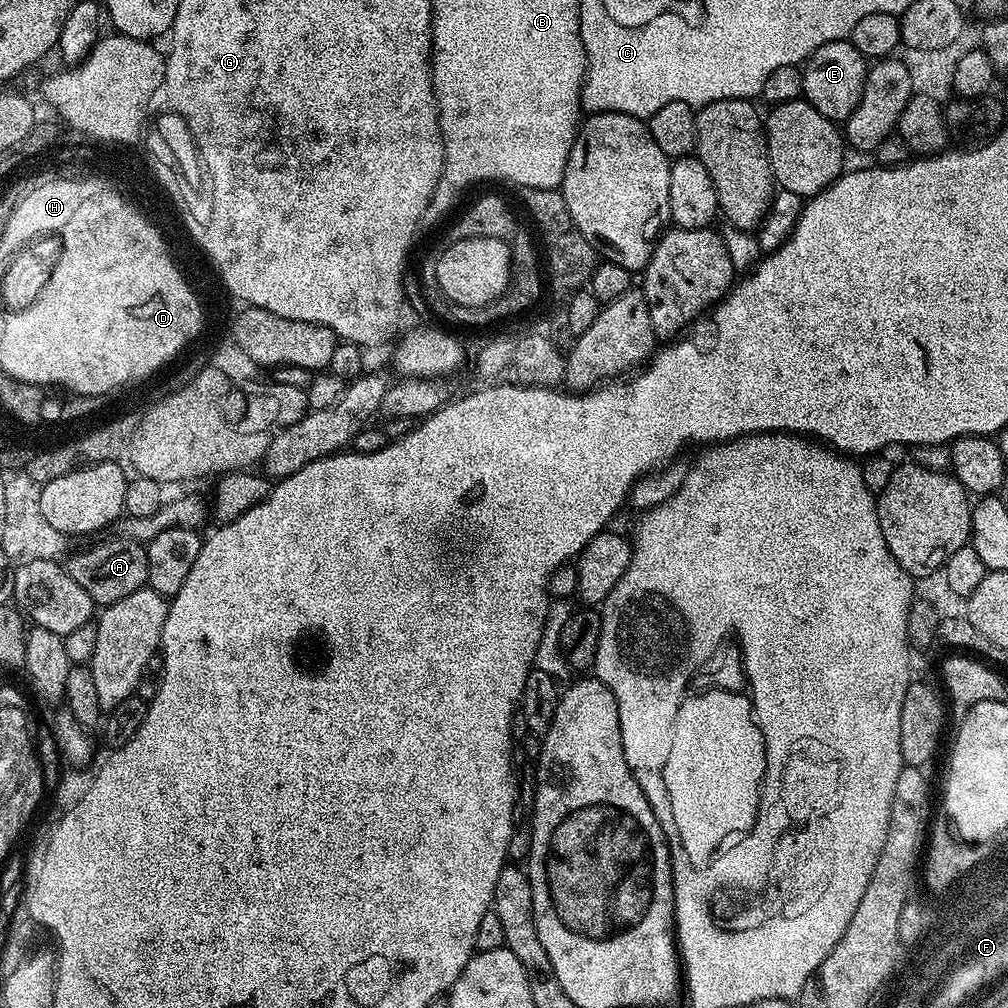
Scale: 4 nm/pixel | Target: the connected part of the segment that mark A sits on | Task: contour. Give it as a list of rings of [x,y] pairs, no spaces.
[[[116,534],[113,540],[100,540],[81,552],[76,552],[62,567],[90,594],[93,605],[107,606],[134,594],[148,582],[148,550],[139,540],[130,540]]]

